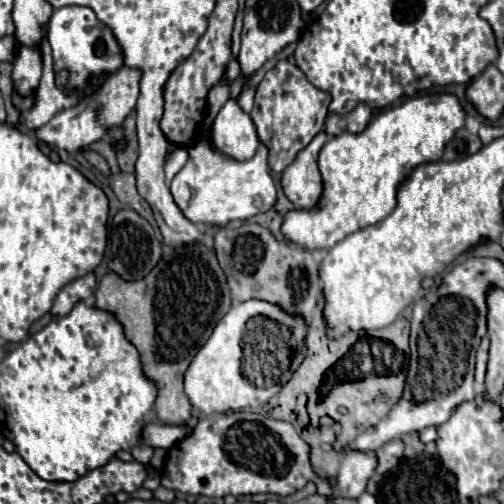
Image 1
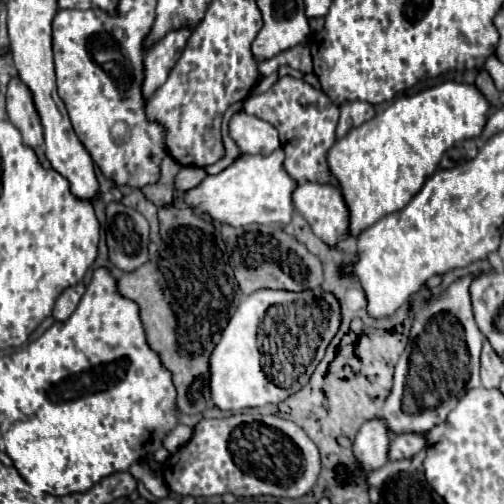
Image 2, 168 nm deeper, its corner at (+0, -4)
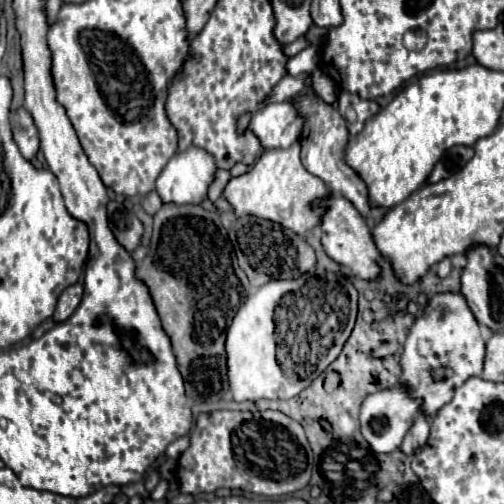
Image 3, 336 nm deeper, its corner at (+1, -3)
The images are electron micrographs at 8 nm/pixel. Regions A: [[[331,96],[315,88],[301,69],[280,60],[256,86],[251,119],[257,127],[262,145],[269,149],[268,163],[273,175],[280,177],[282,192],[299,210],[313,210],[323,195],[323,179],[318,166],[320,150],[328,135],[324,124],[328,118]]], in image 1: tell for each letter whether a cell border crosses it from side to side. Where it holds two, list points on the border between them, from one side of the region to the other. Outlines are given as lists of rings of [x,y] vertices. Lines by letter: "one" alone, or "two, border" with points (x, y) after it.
A: two, border (323, 131), (294, 158), (280, 176)

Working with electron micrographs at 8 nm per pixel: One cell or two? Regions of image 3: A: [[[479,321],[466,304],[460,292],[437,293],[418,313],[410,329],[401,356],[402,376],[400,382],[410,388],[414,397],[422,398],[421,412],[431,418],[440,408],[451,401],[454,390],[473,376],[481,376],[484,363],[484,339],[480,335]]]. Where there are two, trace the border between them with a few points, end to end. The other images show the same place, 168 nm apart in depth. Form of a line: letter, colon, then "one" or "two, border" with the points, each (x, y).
A: one

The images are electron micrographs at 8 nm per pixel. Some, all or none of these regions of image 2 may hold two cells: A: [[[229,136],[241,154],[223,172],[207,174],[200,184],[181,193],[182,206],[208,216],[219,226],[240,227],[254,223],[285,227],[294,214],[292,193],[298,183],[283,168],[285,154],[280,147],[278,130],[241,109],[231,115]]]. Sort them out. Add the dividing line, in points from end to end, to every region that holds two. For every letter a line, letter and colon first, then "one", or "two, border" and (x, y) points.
A: two, border (280, 147), (266, 155), (241, 154)

